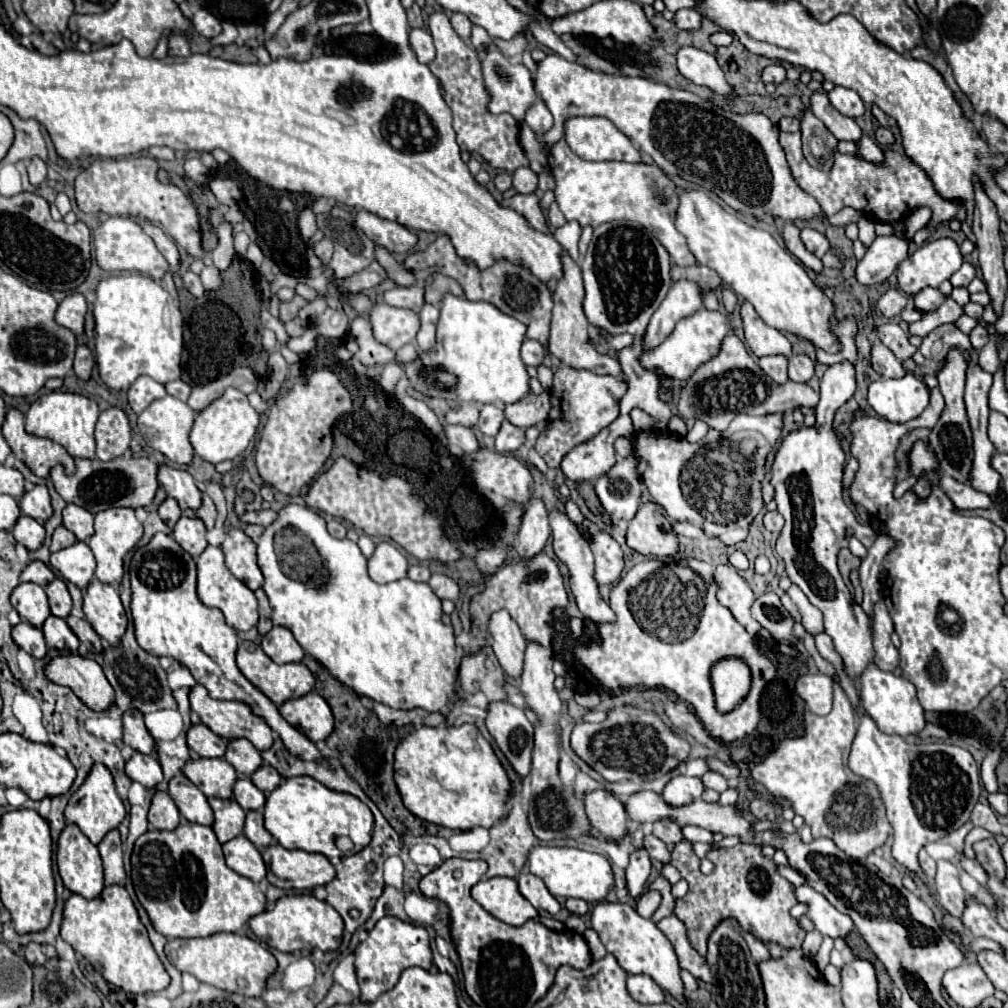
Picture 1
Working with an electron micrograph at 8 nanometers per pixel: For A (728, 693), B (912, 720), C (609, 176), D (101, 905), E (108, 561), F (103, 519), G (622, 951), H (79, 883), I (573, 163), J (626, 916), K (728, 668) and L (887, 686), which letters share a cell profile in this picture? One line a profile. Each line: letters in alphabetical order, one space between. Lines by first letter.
A K
B L
C I
D
E F
G J
H

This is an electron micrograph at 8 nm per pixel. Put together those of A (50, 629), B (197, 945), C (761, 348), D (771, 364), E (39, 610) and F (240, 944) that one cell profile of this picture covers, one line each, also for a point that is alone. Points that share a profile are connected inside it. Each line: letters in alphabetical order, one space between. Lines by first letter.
A
B F
C
D
E

